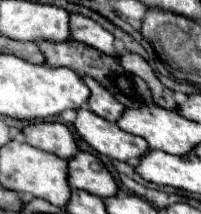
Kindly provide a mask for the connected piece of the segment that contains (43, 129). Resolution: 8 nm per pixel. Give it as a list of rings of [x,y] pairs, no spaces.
[[[28,122],[22,128],[22,134],[34,148],[52,152],[64,160],[70,160],[78,152],[72,132],[60,122]]]

